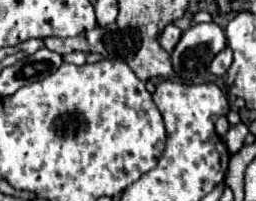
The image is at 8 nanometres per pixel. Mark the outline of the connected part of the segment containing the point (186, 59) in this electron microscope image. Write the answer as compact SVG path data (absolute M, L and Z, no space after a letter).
M215 22L193 24L183 32L175 46L171 60L181 80L193 82L199 74L205 74L211 60L227 46L225 32Z

